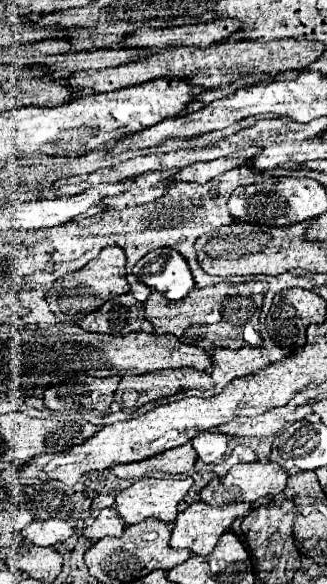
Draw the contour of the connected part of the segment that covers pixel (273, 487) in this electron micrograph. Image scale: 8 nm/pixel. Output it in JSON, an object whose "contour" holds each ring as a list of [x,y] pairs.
{"contour":[[[240,463],[228,475],[216,477],[200,491],[200,501],[212,507],[226,503],[254,503],[264,495],[278,495],[286,487],[286,471],[274,463]]]}

